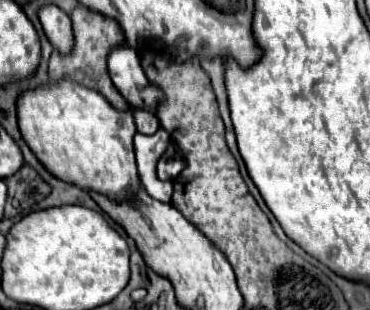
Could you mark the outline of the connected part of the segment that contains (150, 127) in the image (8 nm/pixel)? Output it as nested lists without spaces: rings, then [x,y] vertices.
[[[132,108],[132,113],[134,113],[137,132],[152,135],[158,130],[159,122],[154,114],[140,108]]]

